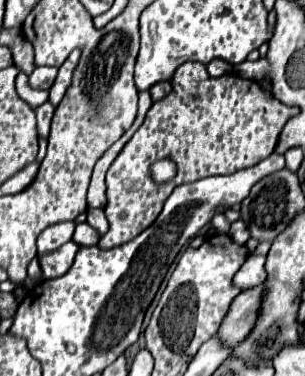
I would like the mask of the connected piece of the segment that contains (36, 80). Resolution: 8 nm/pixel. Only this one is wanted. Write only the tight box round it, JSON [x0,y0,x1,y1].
[29,67,57,89]

